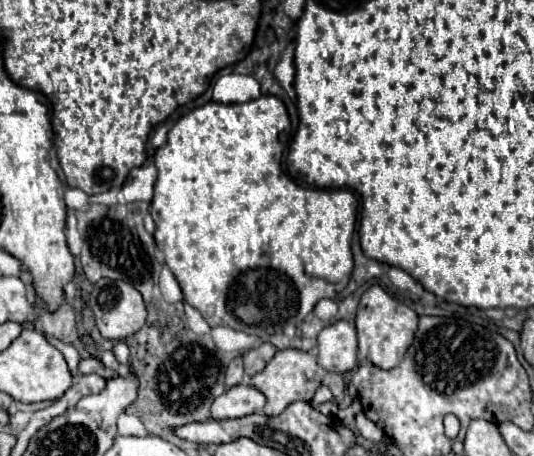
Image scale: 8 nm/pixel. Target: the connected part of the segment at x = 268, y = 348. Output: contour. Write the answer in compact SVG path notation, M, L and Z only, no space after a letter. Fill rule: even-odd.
M261 343L257 349L249 349L243 353L243 363L245 363L245 373L251 377L259 371L265 369L269 359L275 355L277 347L271 343Z

